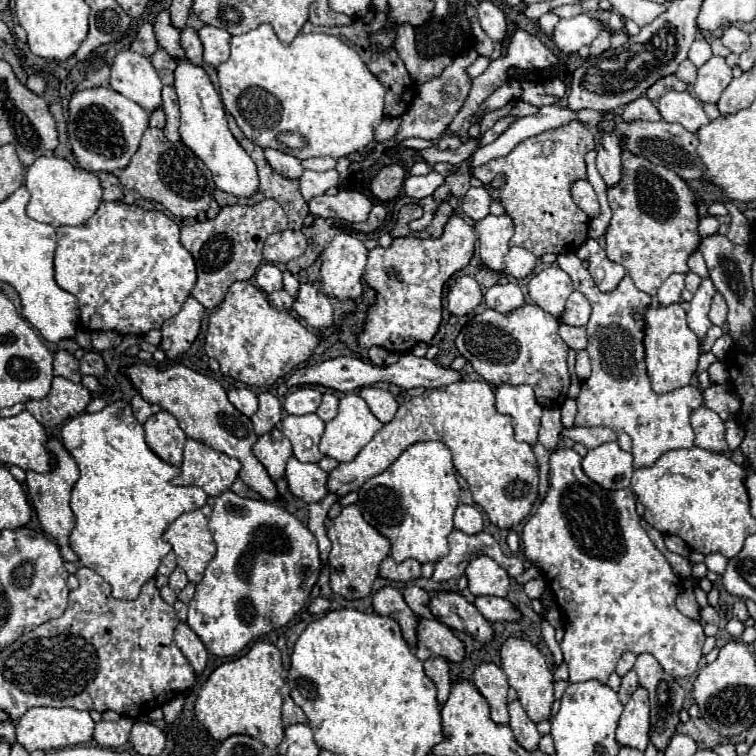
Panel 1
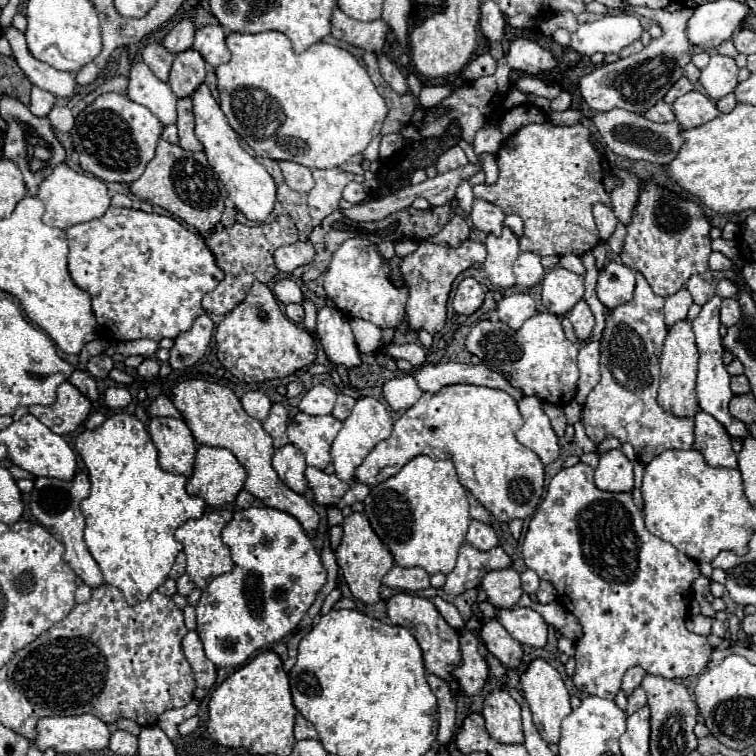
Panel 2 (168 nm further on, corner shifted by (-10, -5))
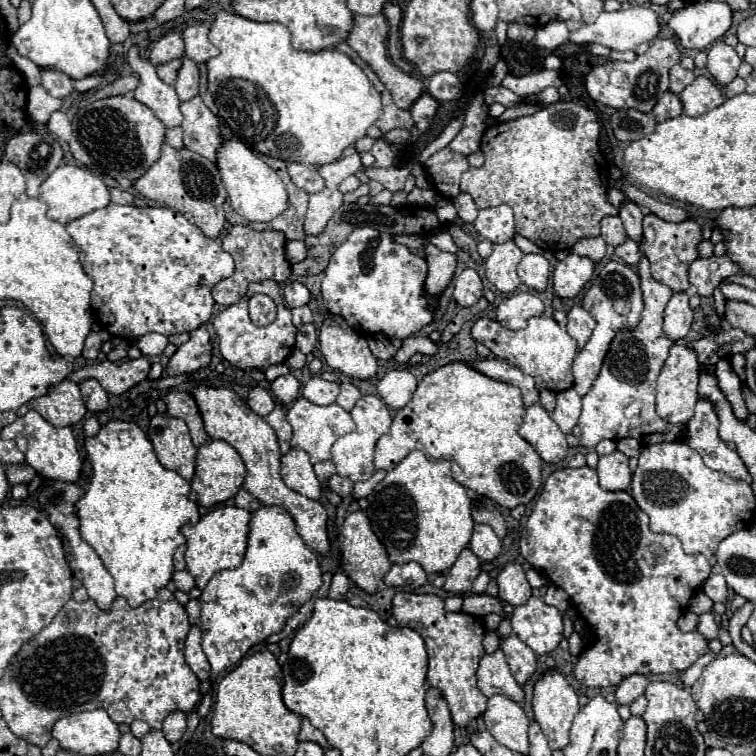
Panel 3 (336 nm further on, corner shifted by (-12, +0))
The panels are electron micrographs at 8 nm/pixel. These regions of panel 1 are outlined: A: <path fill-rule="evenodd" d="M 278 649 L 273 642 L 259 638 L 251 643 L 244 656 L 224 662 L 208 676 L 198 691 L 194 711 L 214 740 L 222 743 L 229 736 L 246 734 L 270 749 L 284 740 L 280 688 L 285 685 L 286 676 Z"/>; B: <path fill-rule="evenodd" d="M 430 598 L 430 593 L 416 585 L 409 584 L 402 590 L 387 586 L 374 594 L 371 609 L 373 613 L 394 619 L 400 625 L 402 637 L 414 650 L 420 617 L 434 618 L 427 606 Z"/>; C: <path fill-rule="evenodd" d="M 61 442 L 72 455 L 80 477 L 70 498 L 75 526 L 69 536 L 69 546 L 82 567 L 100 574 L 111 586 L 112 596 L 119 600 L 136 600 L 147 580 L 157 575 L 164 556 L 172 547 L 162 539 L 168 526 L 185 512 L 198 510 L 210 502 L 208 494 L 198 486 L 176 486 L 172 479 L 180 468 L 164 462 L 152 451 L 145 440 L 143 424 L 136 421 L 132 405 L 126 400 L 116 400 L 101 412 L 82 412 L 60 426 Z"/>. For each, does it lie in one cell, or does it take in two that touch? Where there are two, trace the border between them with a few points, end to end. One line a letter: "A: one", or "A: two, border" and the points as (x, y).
A: one
B: two, border (401, 590), (403, 600), (419, 617)
C: one

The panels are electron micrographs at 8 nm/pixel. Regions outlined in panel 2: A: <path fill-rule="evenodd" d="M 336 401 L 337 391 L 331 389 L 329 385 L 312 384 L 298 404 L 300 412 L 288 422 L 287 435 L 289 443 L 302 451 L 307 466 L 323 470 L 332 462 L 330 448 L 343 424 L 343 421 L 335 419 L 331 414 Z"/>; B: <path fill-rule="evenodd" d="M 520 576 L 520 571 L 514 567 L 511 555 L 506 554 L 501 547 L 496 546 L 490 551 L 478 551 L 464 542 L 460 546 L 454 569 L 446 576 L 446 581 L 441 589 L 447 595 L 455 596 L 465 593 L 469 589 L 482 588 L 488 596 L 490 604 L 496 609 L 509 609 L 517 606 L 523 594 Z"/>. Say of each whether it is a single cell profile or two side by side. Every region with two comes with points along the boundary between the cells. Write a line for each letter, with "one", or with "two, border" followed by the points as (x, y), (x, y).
A: two, border (300, 411), (315, 415), (330, 414)
B: two, border (513, 567), (490, 570), (481, 580), (480, 587)

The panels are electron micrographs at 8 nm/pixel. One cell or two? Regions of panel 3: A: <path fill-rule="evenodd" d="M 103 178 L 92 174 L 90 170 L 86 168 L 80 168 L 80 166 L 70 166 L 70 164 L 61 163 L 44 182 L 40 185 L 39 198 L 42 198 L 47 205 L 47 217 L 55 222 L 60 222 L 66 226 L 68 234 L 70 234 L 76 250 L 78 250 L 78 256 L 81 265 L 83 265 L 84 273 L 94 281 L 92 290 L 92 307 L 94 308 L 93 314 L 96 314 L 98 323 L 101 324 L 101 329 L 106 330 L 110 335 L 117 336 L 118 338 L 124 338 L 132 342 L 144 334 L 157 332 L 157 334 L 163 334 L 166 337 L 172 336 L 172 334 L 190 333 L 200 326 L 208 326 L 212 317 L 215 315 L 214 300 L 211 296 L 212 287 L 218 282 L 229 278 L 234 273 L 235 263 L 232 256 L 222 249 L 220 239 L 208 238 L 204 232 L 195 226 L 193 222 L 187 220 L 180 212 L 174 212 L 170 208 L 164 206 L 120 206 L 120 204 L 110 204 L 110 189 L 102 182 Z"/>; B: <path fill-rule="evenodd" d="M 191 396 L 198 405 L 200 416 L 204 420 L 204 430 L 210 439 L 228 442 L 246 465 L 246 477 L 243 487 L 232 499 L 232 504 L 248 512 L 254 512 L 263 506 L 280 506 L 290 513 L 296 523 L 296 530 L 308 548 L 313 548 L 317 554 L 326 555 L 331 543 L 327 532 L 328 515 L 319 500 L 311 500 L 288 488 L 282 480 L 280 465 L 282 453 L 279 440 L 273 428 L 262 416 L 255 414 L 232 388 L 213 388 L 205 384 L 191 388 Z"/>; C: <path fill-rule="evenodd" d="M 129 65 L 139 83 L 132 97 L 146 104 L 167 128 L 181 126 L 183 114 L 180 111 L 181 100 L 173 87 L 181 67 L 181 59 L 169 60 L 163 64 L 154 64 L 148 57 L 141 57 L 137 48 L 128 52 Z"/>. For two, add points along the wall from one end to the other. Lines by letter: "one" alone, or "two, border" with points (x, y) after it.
A: two, border (109, 204), (76, 217), (65, 225)
B: two, border (242, 487), (253, 495), (263, 504)
C: two, border (155, 67), (157, 75), (165, 83), (172, 85)

